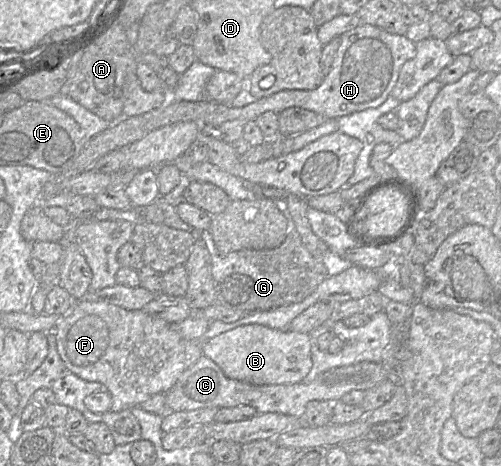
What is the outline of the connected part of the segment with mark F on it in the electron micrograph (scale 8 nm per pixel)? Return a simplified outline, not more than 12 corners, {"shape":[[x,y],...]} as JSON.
{"shape":[[93,299],[54,332],[113,412],[167,393],[203,355],[165,320]]}

